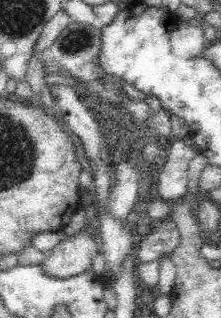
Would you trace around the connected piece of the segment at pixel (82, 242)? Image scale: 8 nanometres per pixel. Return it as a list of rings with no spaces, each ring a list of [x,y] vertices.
[[[84,229],[74,236],[63,236],[41,263],[43,271],[53,277],[70,277],[90,269],[97,256],[97,240],[93,229]]]

